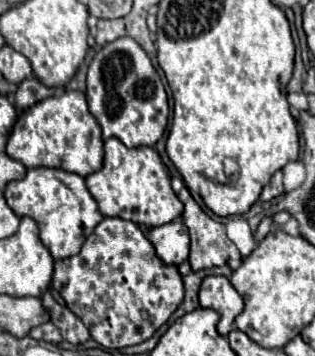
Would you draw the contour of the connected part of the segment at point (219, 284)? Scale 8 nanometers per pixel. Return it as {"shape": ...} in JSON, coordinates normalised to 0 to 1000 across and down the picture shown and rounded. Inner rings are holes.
{"shape":[[[663,772],[644,784],[632,812],[632,851],[638,862],[676,868],[702,885],[689,907],[689,930],[708,947],[746,919],[740,902],[771,874],[771,834],[708,772]]]}

